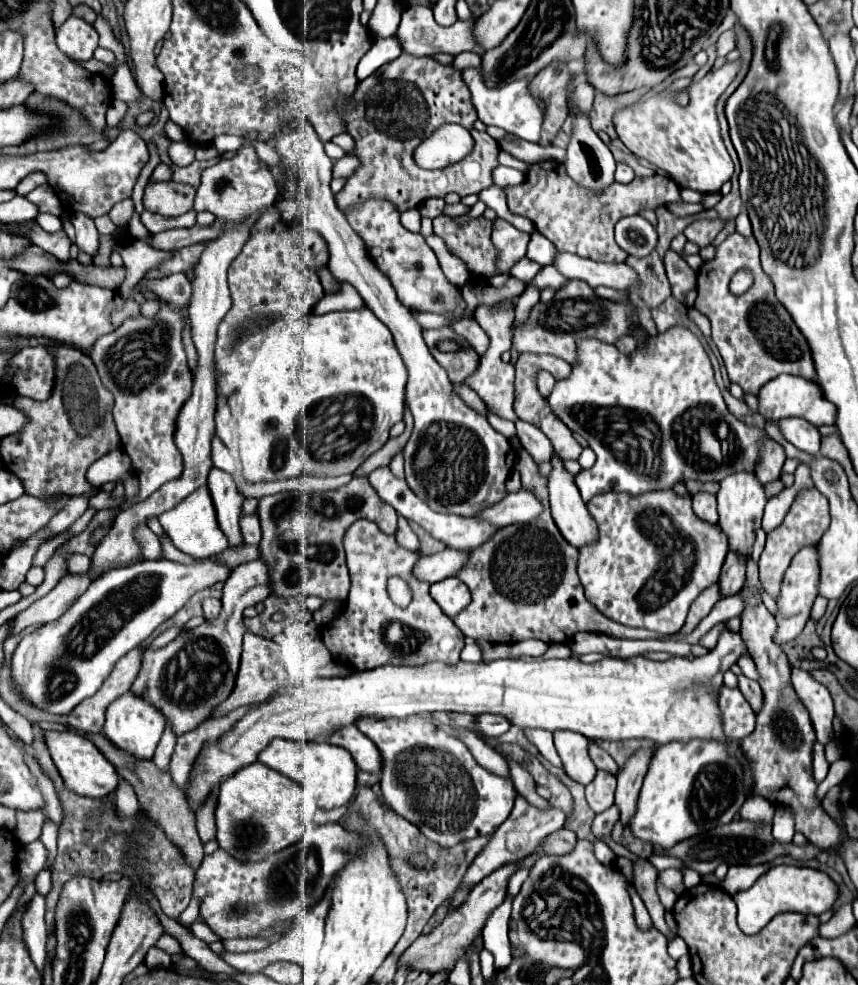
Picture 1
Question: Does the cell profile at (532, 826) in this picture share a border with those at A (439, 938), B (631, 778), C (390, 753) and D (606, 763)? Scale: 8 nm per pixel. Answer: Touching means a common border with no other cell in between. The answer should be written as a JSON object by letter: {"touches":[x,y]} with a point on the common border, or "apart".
{"A":{"touches":[496,869]},"B":"apart","C":{"touches":[508,815]},"D":"apart"}

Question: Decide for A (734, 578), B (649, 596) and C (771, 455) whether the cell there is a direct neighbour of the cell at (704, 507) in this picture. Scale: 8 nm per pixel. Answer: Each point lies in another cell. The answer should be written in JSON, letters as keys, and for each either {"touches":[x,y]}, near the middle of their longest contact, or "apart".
{"A":"apart","B":{"touches":[698,515]},"C":"apart"}

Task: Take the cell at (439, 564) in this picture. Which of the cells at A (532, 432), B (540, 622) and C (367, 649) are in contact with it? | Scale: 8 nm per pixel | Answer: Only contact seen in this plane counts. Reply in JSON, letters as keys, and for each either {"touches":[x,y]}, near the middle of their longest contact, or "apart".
{"A":"apart","B":{"touches":[464,563]},"C":{"touches":[414,577]}}

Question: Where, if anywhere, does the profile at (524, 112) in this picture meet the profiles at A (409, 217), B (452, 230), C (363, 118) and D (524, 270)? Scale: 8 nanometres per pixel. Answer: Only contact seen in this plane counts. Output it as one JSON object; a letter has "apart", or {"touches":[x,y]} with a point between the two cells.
{"A":"apart","B":"apart","C":{"touches":[469,93]},"D":"apart"}

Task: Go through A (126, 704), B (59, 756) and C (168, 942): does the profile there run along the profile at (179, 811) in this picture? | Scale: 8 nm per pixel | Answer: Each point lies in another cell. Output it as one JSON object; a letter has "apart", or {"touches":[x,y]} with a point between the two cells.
{"A":{"touches":[124,749]},"B":{"touches":[102,754]},"C":"apart"}

